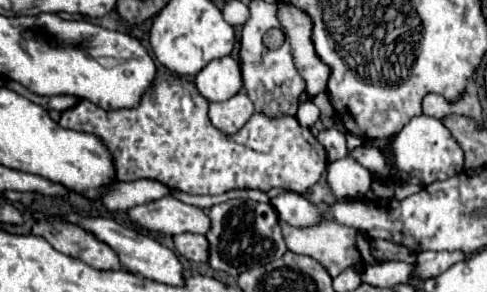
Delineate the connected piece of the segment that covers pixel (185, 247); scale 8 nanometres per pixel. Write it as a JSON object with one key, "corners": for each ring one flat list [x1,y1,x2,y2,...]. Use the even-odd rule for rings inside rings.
{"corners":[[193,233,175,235,173,243,175,243,175,249,189,261,195,261,195,263,209,261,209,241,203,235,193,235]]}

